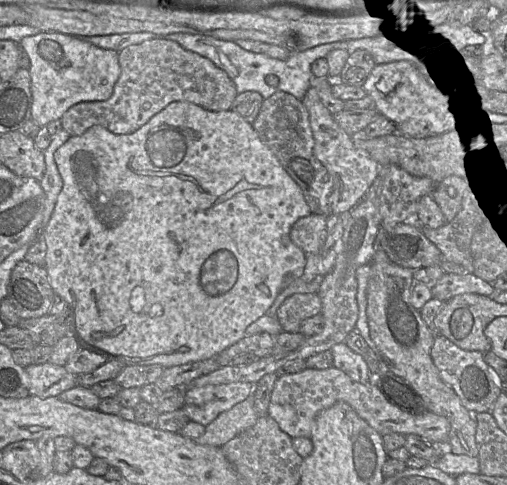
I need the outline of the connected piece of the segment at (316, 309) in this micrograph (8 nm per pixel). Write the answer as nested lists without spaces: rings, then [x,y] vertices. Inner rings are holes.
[[[296,293],[289,296],[278,309],[277,318],[284,331],[300,332],[302,321],[321,314],[318,293]]]

